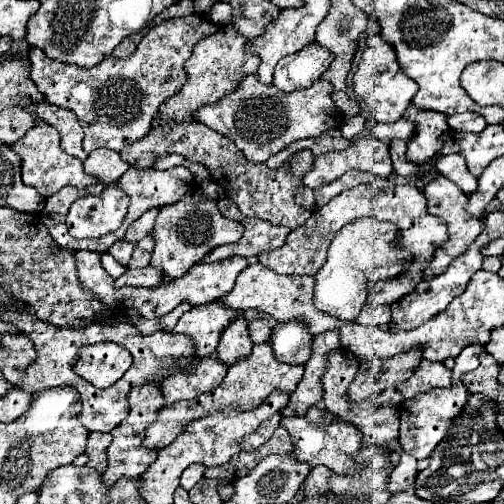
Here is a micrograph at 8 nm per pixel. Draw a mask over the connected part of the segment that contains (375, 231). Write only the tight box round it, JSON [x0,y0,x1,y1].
[314,216,410,322]

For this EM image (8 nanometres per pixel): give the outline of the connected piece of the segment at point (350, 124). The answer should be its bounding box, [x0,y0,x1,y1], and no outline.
[340,116,366,140]

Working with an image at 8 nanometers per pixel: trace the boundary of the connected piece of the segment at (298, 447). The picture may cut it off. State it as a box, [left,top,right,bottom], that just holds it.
[280,418,362,474]

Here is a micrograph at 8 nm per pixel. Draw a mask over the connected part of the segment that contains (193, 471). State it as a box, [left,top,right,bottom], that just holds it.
[182,464,204,490]

